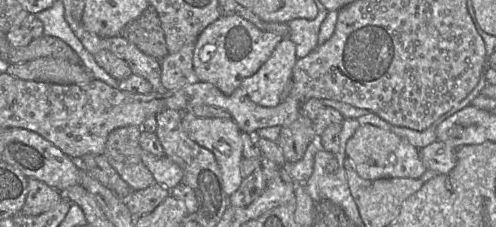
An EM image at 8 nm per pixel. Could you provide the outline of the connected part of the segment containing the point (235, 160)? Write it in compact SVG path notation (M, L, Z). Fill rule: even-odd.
M184 113L182 128L188 137L210 150L219 165L225 193L230 196L241 185L242 131L232 119L204 118Z

